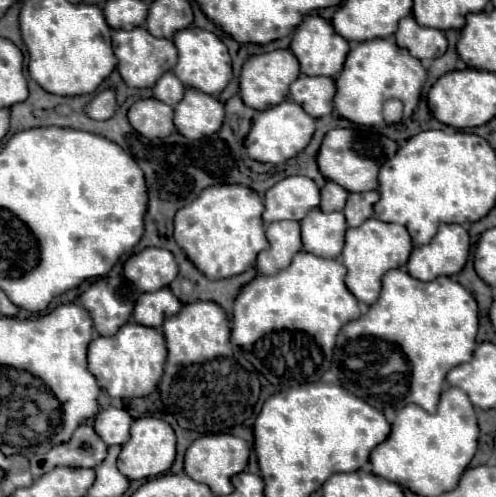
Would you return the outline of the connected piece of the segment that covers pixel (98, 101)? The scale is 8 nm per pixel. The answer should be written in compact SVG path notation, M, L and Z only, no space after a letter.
M102 90L98 92L86 106L84 106L86 116L92 120L108 120L116 112L116 94L112 90Z

